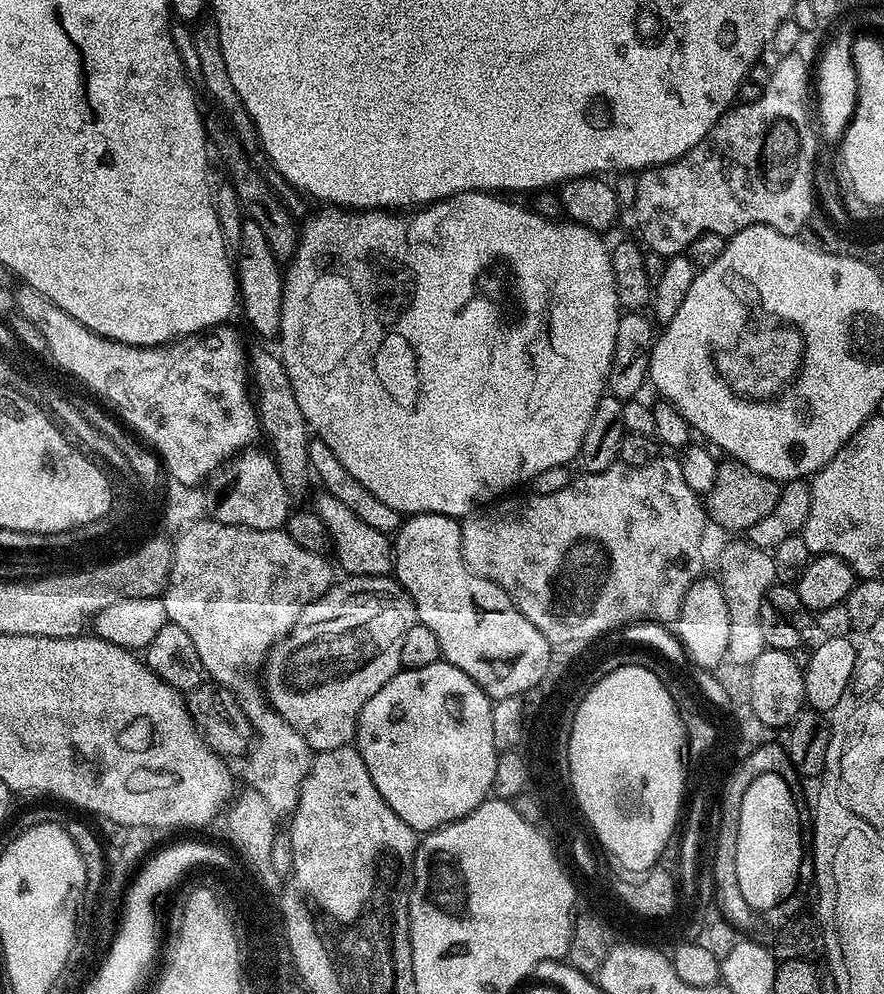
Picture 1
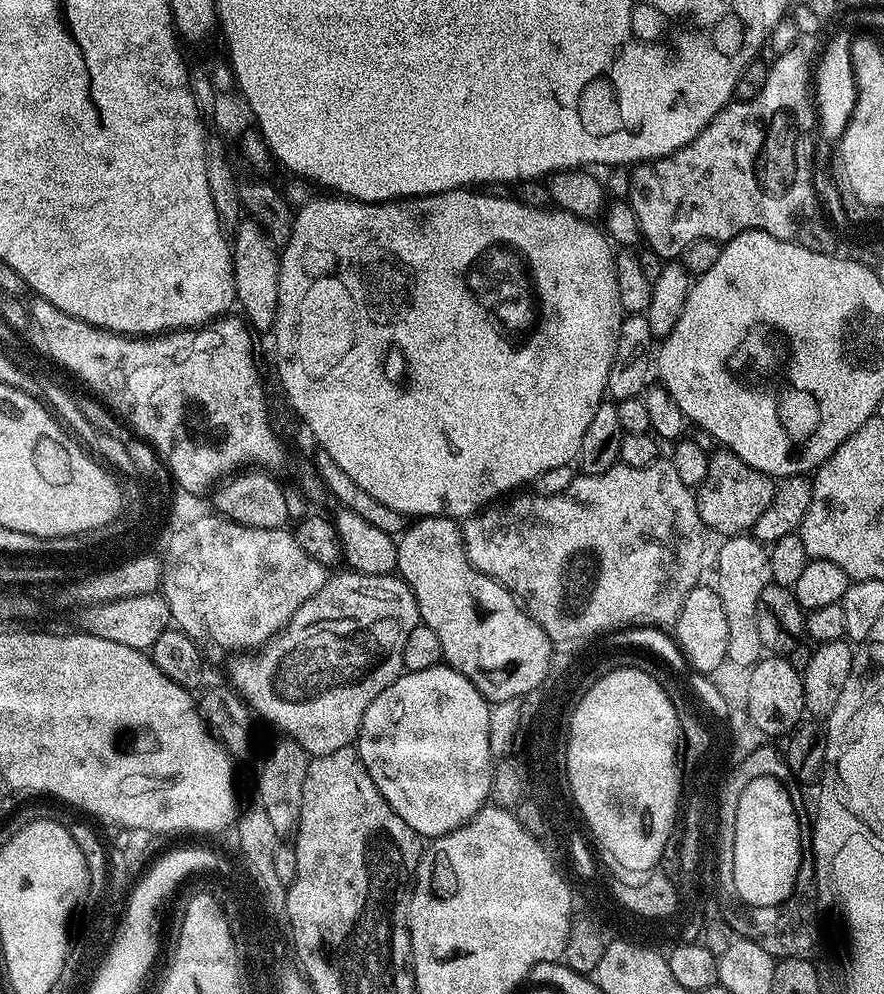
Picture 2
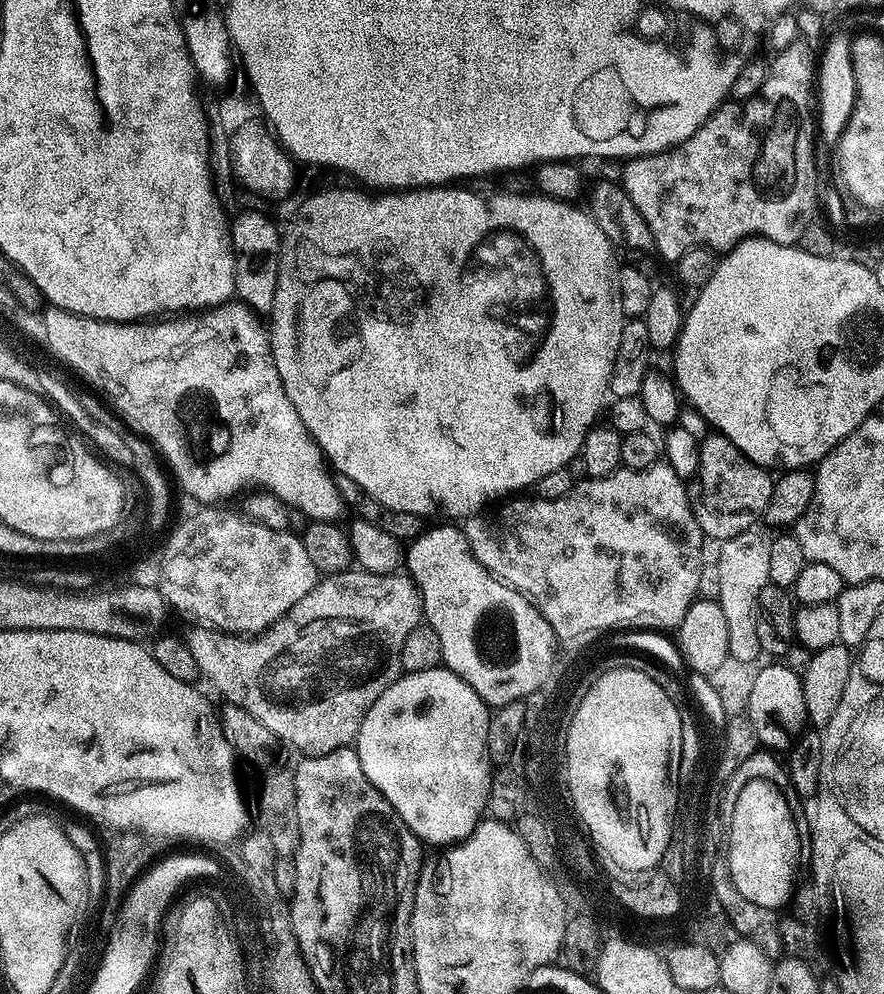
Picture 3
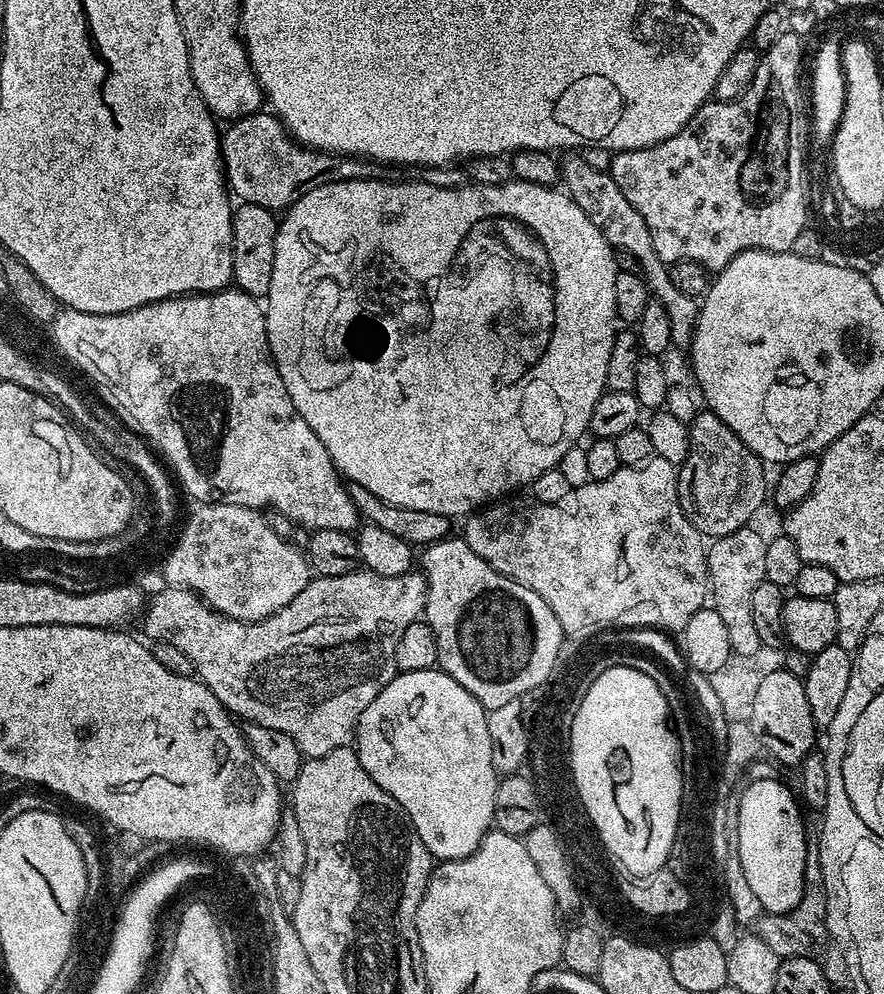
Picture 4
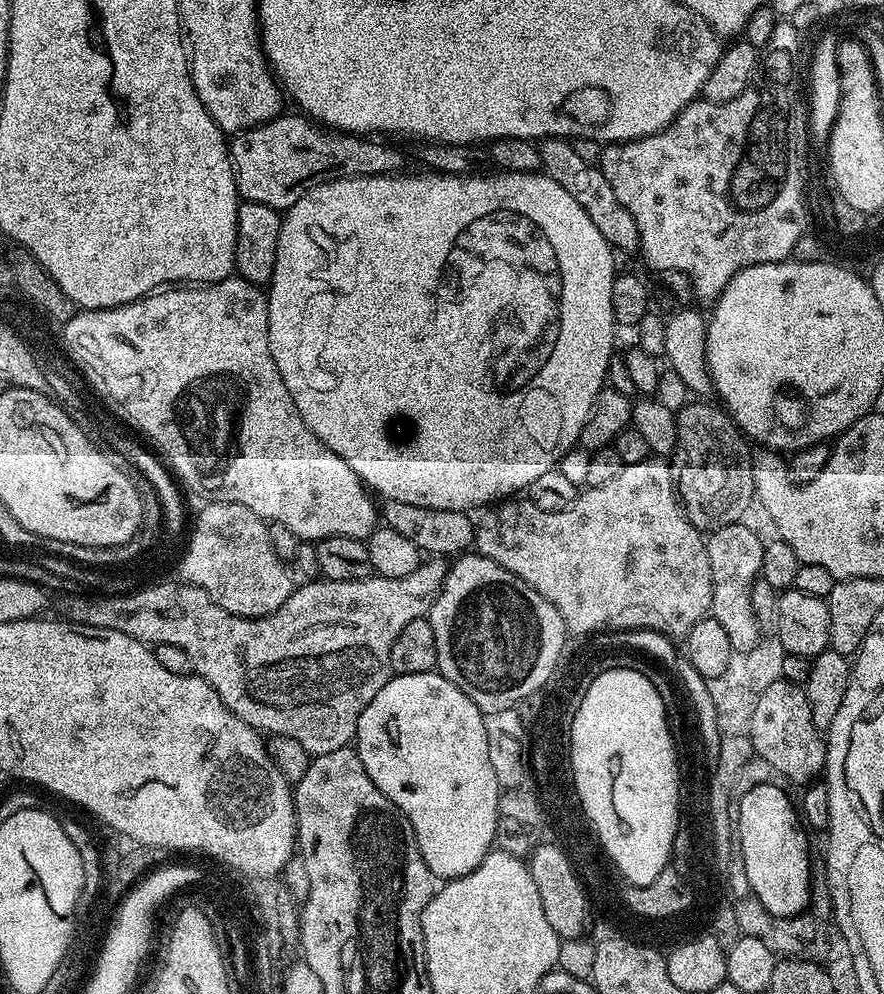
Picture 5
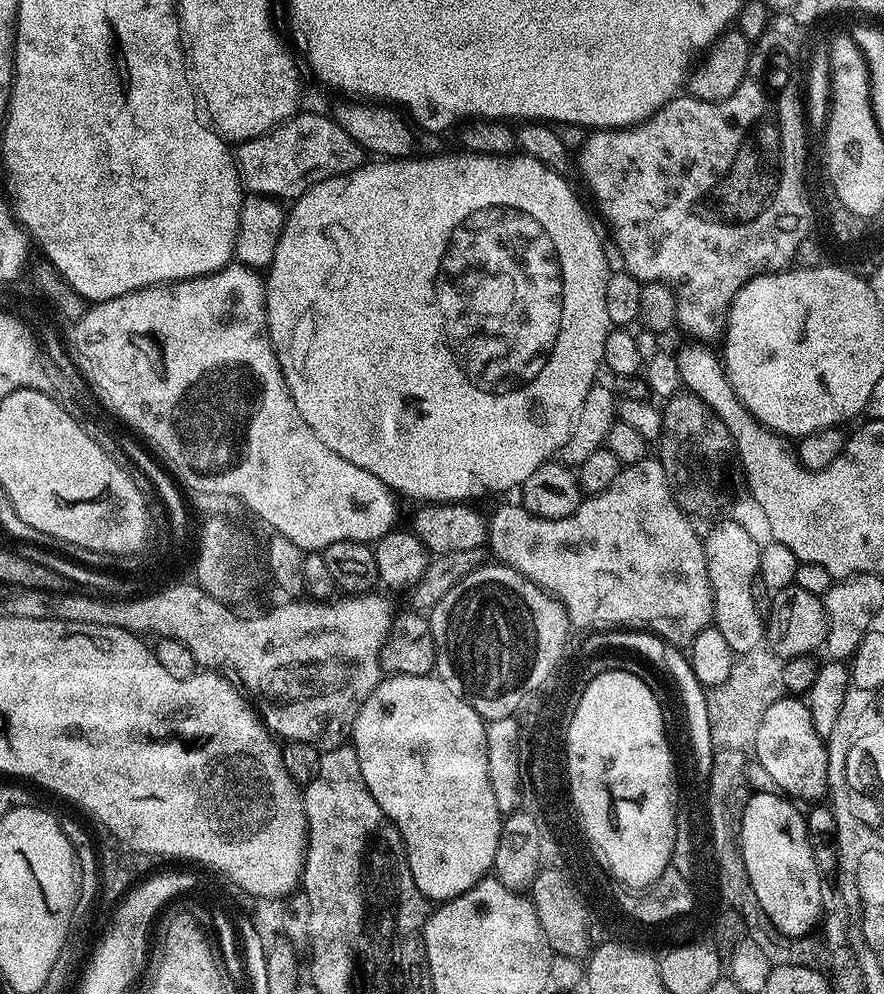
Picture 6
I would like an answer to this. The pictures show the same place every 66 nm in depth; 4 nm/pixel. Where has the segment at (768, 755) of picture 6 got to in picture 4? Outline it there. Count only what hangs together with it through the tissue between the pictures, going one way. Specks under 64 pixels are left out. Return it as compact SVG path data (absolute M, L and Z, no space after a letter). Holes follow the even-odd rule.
M783 670L766 674L766 678L762 678L758 695L754 698L750 723L753 733L759 737L759 743L772 751L771 759L780 766L799 766L813 751L815 744L812 743L818 735L816 723L810 714L810 702L806 702L803 679Z

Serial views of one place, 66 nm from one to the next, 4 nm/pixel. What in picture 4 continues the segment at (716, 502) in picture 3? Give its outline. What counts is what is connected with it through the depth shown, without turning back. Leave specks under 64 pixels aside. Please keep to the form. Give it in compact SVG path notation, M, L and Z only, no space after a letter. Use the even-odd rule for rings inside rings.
M707 410L697 411L696 417L688 424L688 437L690 438L690 450L686 454L686 462L679 465L678 475L676 477L676 489L678 490L678 498L680 499L680 505L682 510L686 514L686 518L690 518L690 522L700 531L700 535L705 538L715 538L717 536L725 536L730 534L734 530L751 525L752 515L763 506L764 500L766 504L766 497L770 492L770 484L764 481L764 471L766 471L766 465L763 460L758 459L756 455L749 448L747 448L741 440L738 438L738 434L734 434L734 430L730 430L730 426L726 426L726 422L722 422L722 418L718 418L713 412Z

